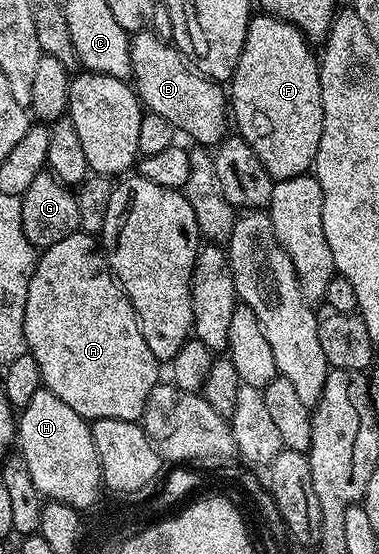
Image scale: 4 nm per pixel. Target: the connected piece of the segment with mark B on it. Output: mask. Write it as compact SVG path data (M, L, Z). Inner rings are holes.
M151 27L133 32L131 39L131 78L141 106L149 113L162 115L183 136L193 137L197 146L219 145L230 129L230 101L225 90L223 93L217 82L193 68L175 44L164 41Z

